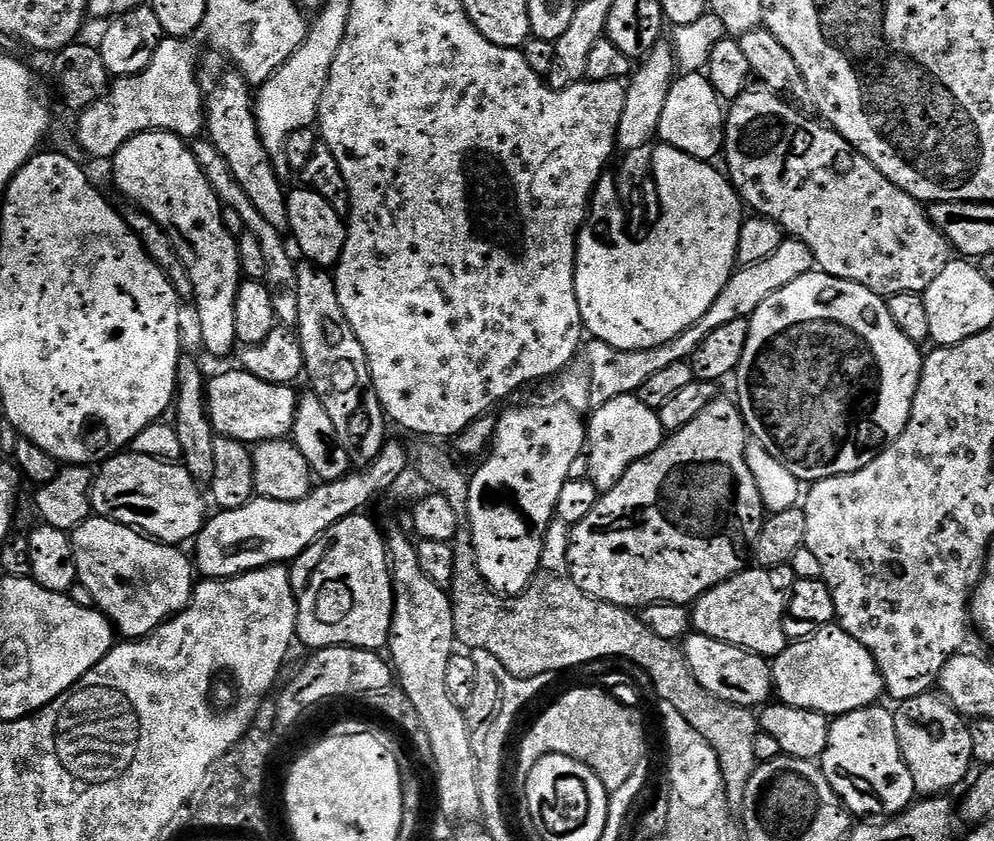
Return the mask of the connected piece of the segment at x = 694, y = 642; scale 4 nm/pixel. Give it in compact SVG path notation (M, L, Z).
M699 634L689 635L683 641L682 651L694 678L698 678L700 685L710 694L750 709L763 706L773 699L772 666L765 657Z

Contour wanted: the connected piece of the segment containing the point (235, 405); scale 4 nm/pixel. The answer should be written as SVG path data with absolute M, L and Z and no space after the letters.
M243 370L224 372L207 381L208 417L217 436L234 438L249 446L264 440L283 440L292 436L298 392L284 382L254 378Z

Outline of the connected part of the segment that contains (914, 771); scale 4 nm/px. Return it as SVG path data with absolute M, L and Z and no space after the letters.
M935 691L901 700L895 707L892 717L898 746L910 770L910 778L914 778L917 793L924 798L942 796L951 793L951 788L958 787L964 779L967 781L968 771L974 768L970 730L965 717L957 712L956 707Z

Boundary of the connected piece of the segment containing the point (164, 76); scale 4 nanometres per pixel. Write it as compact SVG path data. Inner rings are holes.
M165 38L144 72L137 76L113 79L104 96L79 113L76 140L81 150L89 152L96 160L108 162L130 138L143 132L172 132L181 138L196 136L199 132L201 135L206 128L206 120L202 115L202 88L200 92L200 80L196 77L196 52L188 44L191 43L180 38Z

